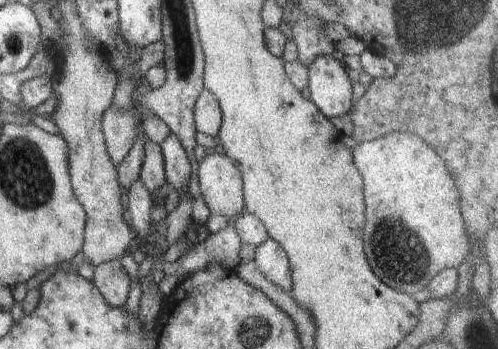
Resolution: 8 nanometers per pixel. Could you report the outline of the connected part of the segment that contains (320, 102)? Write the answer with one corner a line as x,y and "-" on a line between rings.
320,55
308,67
308,88
314,107
327,118
348,114
353,106
352,82
331,55

